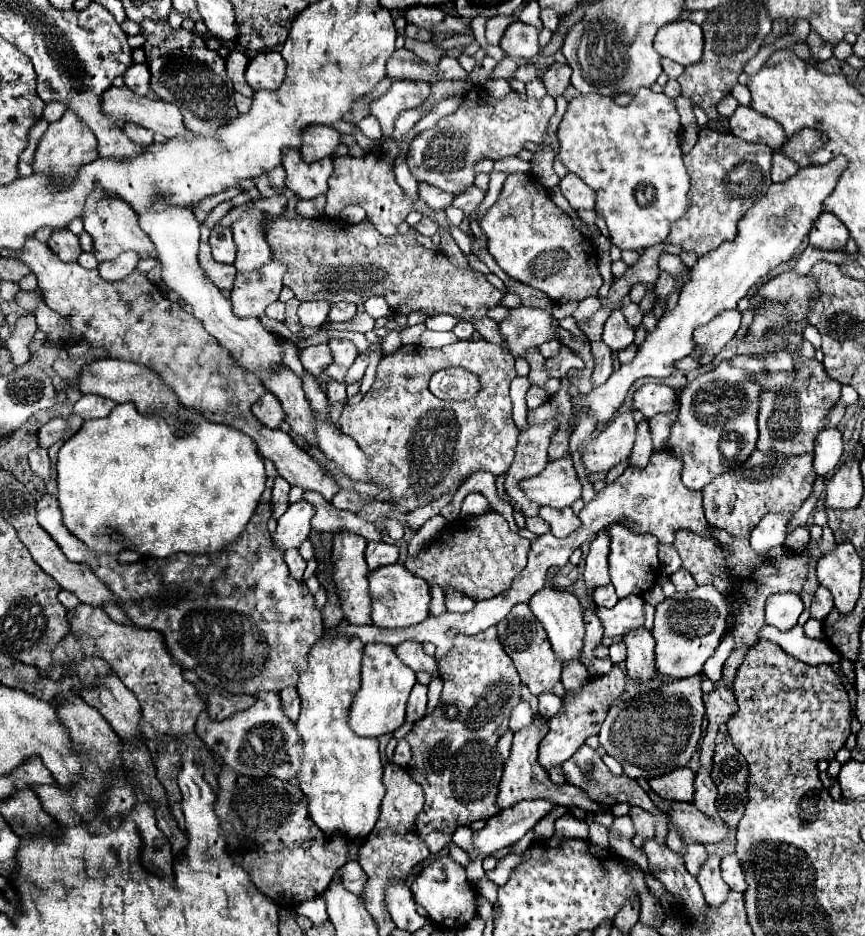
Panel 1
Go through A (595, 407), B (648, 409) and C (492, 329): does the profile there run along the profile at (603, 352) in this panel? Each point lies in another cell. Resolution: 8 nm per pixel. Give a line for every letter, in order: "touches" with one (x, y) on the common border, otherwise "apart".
A: touches (606, 380)
B: apart
C: apart

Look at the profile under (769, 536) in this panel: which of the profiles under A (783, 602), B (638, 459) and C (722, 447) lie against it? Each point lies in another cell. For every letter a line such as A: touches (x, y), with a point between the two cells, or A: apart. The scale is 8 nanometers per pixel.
A: apart
B: apart
C: apart

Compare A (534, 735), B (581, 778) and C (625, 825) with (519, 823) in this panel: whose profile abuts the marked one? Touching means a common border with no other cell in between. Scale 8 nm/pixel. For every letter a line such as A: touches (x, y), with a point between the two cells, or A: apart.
A: touches (529, 799)
B: apart
C: apart

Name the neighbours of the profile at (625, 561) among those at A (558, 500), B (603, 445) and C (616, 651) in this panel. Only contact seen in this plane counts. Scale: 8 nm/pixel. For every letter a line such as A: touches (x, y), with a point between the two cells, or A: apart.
A: apart
B: apart
C: apart

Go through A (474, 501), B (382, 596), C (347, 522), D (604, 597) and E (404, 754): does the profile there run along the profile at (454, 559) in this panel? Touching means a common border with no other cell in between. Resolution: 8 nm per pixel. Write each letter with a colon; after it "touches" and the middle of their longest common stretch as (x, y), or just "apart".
A: touches (476, 514)
B: touches (415, 574)
C: apart
D: apart
E: apart

